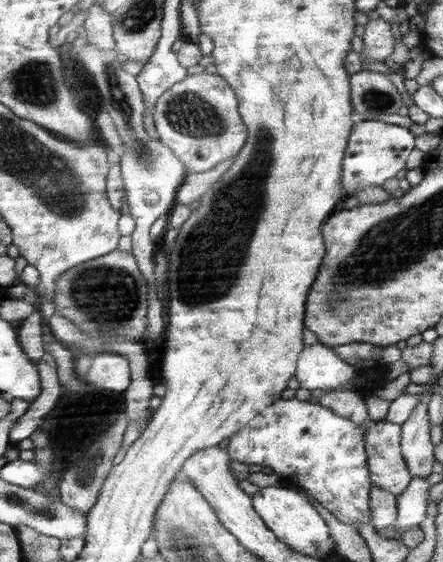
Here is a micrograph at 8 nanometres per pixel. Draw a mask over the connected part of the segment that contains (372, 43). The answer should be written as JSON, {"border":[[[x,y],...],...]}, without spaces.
{"border":[[[382,17],[377,20],[372,20],[368,25],[365,31],[364,39],[365,39],[365,48],[363,49],[363,59],[365,60],[366,67],[368,67],[368,63],[366,63],[366,59],[373,59],[373,61],[384,61],[394,53],[396,49],[396,36],[392,33],[391,21],[384,19]]]}

